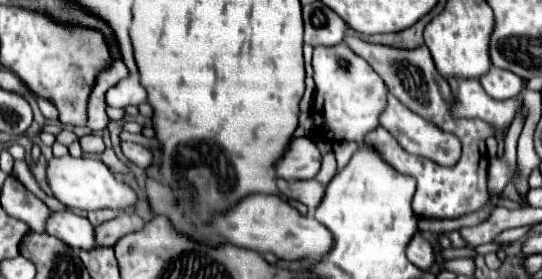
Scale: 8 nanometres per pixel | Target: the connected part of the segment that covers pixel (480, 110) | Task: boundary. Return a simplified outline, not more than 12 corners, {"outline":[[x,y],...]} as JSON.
{"outline":[[447,77],[457,117],[479,117],[502,131],[513,121],[523,97],[491,99],[479,81]]}

